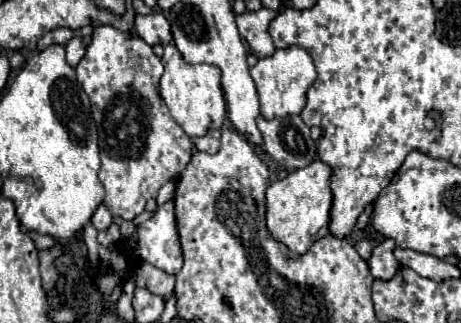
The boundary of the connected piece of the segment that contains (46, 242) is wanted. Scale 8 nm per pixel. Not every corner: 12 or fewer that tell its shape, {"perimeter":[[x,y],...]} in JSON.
{"perimeter":[[30,231],[30,239],[38,251],[52,249],[56,245],[52,237]]}

